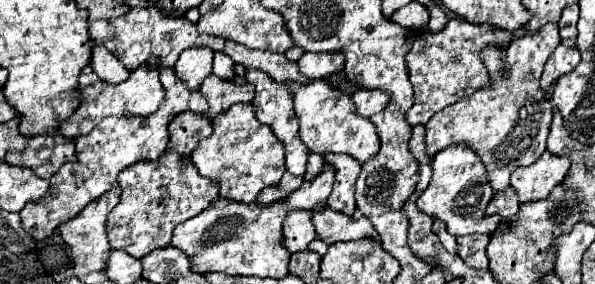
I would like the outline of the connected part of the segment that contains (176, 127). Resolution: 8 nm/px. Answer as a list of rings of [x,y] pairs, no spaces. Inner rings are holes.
[[[186,111],[186,113],[178,113],[178,117],[170,121],[168,131],[170,131],[170,139],[166,153],[174,151],[184,157],[190,157],[190,153],[198,147],[198,141],[202,137],[210,137],[212,123],[206,117]]]

